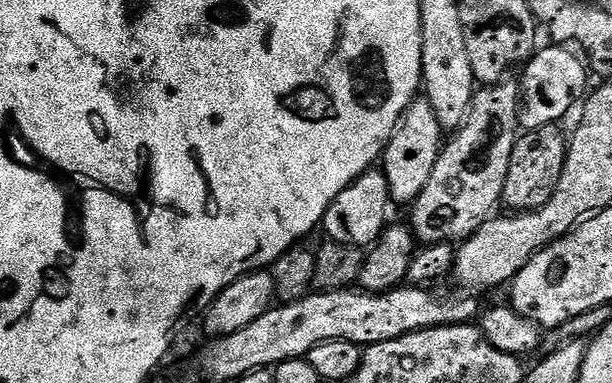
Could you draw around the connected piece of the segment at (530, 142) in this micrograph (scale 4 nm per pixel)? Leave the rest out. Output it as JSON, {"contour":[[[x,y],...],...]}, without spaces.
{"contour":[[[551,123],[533,131],[524,131],[510,153],[510,169],[506,172],[506,185],[502,189],[502,203],[513,212],[538,211],[558,189],[564,163],[568,159],[569,140],[560,132],[557,124]]]}

